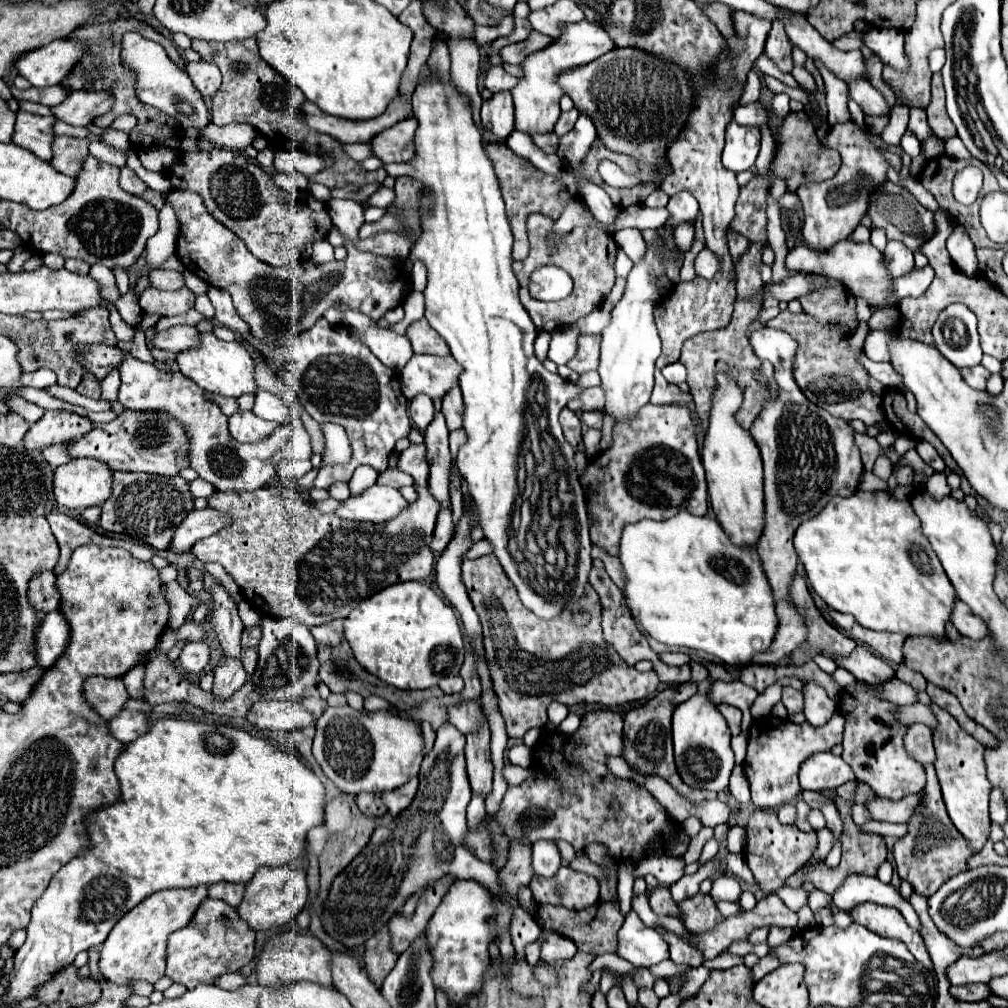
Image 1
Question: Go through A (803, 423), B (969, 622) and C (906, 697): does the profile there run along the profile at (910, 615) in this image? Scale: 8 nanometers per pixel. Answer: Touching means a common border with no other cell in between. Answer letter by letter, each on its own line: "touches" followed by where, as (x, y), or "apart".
A: touches (816, 516)
B: touches (952, 610)
C: apart

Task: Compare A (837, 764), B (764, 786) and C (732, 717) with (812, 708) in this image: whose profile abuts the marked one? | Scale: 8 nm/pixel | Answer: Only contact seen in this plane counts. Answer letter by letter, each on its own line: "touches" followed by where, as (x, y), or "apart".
A: apart
B: touches (822, 724)
C: apart

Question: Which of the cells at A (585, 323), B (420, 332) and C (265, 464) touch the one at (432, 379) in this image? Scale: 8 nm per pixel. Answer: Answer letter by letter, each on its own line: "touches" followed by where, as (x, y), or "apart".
A: apart
B: touches (432, 356)
C: apart

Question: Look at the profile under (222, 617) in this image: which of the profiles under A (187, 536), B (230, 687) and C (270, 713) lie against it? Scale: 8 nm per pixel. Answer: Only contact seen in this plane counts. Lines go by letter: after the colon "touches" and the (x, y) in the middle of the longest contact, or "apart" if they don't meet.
A: apart
B: touches (231, 659)
C: apart

